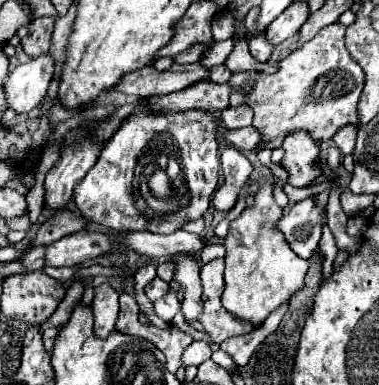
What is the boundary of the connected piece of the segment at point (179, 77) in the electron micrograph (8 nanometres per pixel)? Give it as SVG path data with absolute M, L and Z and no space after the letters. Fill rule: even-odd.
M200 63L172 65L168 71L144 67L124 77L122 83L116 85L116 91L122 91L126 95L140 95L140 97L164 95L164 93L186 89L188 85L200 79L208 79L208 75L210 75L208 69L204 69Z

